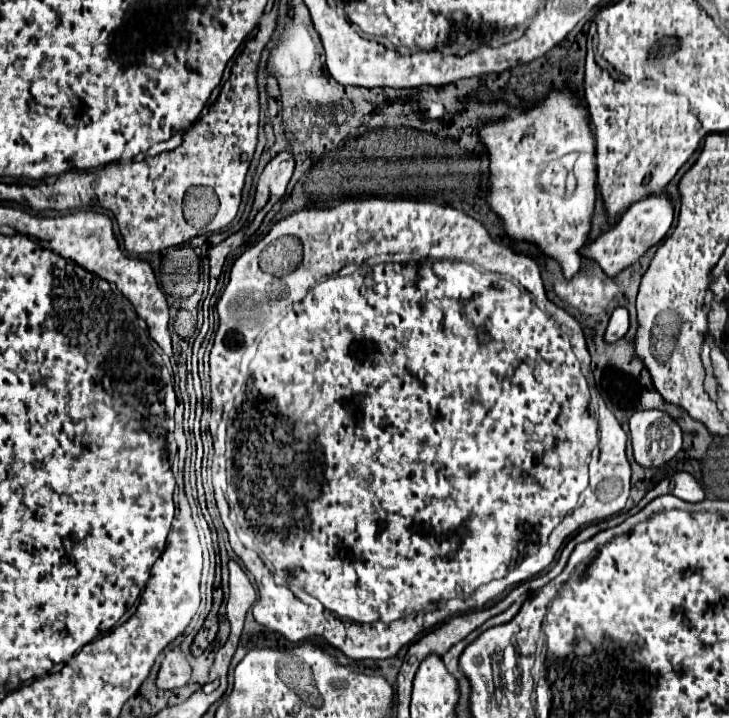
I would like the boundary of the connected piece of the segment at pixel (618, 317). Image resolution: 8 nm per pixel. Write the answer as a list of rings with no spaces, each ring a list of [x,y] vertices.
[[[615,308],[605,332],[605,340],[607,342],[615,342],[619,338],[623,338],[629,330],[629,312],[625,308]]]

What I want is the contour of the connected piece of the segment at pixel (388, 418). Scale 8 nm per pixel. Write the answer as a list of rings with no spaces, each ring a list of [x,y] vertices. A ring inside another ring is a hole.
[[[349,198],[343,200],[343,206],[297,210],[279,220],[257,246],[245,250],[235,260],[229,284],[217,302],[217,312],[219,330],[209,356],[212,394],[209,430],[215,449],[216,437],[224,436],[224,445],[218,446],[223,449],[222,455],[217,458],[214,455],[211,465],[212,477],[223,474],[214,485],[216,505],[229,532],[233,552],[255,576],[259,588],[259,600],[253,606],[255,620],[271,632],[281,632],[293,644],[319,638],[353,660],[391,658],[419,634],[433,630],[457,614],[475,610],[475,602],[477,610],[481,610],[509,586],[533,578],[553,562],[567,536],[625,508],[631,490],[631,464],[625,456],[627,434],[601,400],[603,396],[590,368],[591,357],[579,322],[565,308],[547,300],[539,266],[530,255],[517,253],[493,240],[479,220],[457,208],[403,198]],[[246,399],[247,406],[235,418],[230,418],[228,409],[241,407]],[[515,562],[521,562],[519,568],[511,568]],[[489,582],[493,582],[493,588],[483,588]]]

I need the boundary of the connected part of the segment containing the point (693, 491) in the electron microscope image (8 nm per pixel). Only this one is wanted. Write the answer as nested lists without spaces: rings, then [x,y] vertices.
[[[677,472],[675,474],[675,488],[673,488],[673,496],[687,500],[687,502],[699,502],[705,498],[705,492],[701,488],[701,484],[695,480],[693,474],[689,472]]]

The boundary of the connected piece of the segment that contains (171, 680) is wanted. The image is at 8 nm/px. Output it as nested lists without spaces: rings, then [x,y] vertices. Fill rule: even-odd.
[[[179,648],[169,650],[161,664],[161,670],[157,676],[157,686],[165,688],[165,690],[181,688],[189,682],[189,678],[191,678],[191,666],[189,666],[185,654]]]

